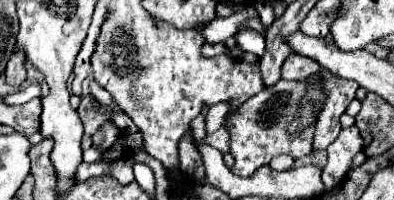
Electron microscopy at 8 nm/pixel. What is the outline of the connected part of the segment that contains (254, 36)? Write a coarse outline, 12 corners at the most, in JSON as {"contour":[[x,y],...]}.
{"contour":[[251,29],[235,35],[243,51],[263,57],[265,39]]}

